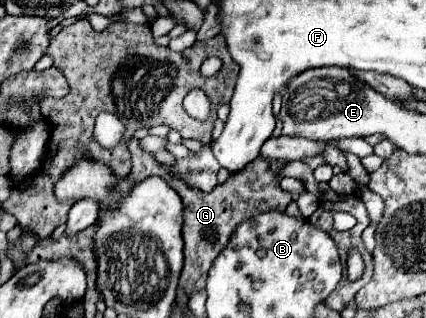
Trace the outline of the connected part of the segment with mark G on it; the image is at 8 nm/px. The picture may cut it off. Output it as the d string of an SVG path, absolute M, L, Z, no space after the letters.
M137 139L129 141L129 151L131 151L131 159L133 159L133 169L131 169L129 177L123 180L123 183L119 183L114 194L115 200L119 199L118 193L123 195L128 193L135 183L139 183L139 181L143 181L145 177L151 177L151 175L163 177L183 199L183 205L185 205L185 223L183 223L185 265L183 265L183 273L181 273L181 279L179 279L179 287L187 295L205 287L209 267L217 259L217 255L223 251L223 247L227 247L227 243L231 239L231 233L235 231L235 225L239 225L247 219L253 219L255 215L261 215L263 211L285 211L285 207L293 201L293 195L279 187L279 181L281 181L279 171L287 165L287 161L283 161L283 159L257 157L243 171L231 175L223 185L217 185L211 193L203 193L203 191L199 191L195 187L189 187L183 181L167 175L163 171L161 163L157 163L151 153L145 153L139 147Z

